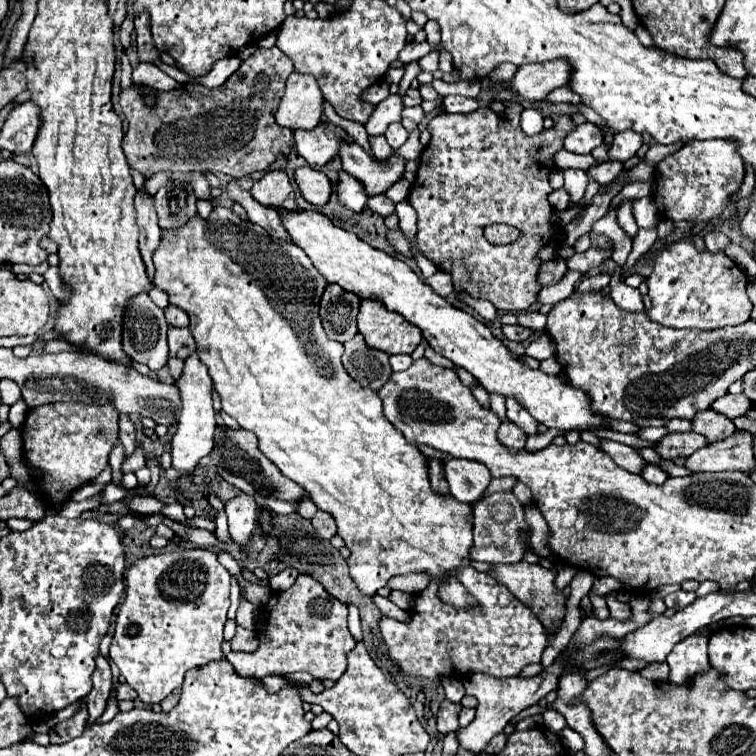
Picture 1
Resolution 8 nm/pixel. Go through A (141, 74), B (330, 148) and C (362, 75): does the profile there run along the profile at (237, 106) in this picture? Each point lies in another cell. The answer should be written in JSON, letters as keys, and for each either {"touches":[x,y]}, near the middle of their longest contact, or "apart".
{"A":{"touches":[169,90]},"B":{"touches":[293,140]},"C":{"touches":[287,56]}}

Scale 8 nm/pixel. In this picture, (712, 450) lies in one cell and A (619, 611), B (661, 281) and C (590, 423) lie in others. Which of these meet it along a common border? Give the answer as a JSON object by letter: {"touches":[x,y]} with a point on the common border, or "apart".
{"A":"apart","B":"apart","C":"apart"}

